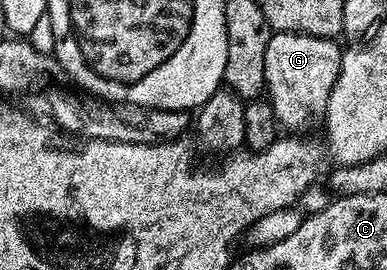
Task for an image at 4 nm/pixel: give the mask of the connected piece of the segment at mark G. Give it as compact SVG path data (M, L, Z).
M273 32L266 46L266 78L264 87L266 99L276 115L277 125L292 134L308 134L311 128L319 129L324 123L326 102L334 82L338 78L342 48L336 45L335 39L323 40L317 36L303 36L297 32Z

